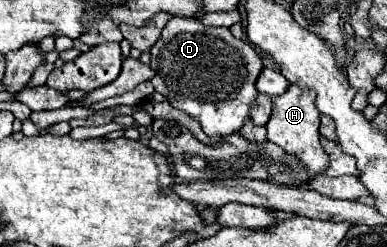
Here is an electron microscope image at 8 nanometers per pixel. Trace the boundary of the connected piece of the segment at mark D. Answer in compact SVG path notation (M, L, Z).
M171 18L161 30L155 48L151 48L149 66L151 70L155 70L155 76L151 78L153 88L161 92L175 108L195 118L207 136L227 136L243 128L259 94L255 90L255 82L263 70L261 58L251 44L233 38L229 28L205 28L197 18Z

